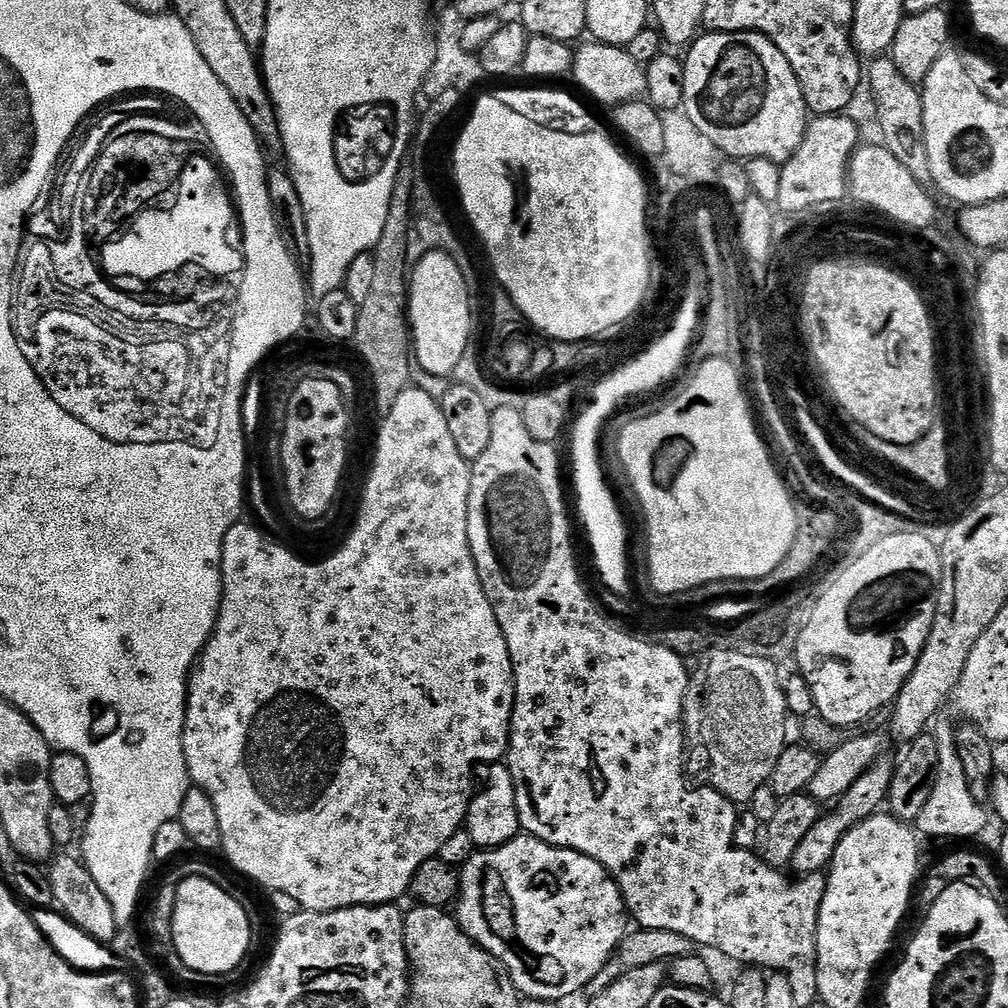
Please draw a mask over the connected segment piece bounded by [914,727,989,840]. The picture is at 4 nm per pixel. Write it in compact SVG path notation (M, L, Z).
M950 727L942 729L941 732L937 731L935 738L938 744L938 762L936 778L933 781L933 793L930 794L926 806L922 807L920 816L914 821L915 827L928 836L953 836L956 840L976 836L983 830L989 813L981 801L970 796L965 771L962 770L962 761L958 758L953 729Z

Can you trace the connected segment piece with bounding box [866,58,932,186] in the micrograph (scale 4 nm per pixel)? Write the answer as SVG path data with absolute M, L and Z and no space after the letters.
M876 58L866 68L866 88L872 91L872 104L876 107L876 120L880 123L879 139L898 162L902 162L910 174L923 186L932 184L930 174L930 154L926 154L926 134L924 133L924 97L921 89L902 78L898 66L891 58Z

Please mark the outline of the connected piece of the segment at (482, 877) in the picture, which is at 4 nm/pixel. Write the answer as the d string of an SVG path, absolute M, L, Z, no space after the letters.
M527 834L515 836L497 848L473 853L464 868L462 864L459 869L460 894L454 915L460 921L460 929L502 962L521 997L559 1002L575 992L583 993L626 935L624 899L612 875L586 854L547 844Z

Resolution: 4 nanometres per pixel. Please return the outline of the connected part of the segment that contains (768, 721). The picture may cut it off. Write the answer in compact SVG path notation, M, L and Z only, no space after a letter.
M721 646L717 652L711 650L705 651L699 657L700 665L694 668L688 682L688 692L684 695L684 731L686 733L686 744L689 749L692 748L698 755L704 756L704 760L708 763L708 780L707 787L714 789L715 792L721 792L725 798L731 800L737 806L744 806L747 800L752 800L760 792L760 787L763 789L768 783L768 779L772 776L774 770L774 762L778 762L778 754L782 754L785 748L784 743L784 721L789 719L790 713L786 706L786 698L784 697L784 689L782 687L781 677L776 677L773 661L763 660L762 658L754 658L750 654L738 654L733 652L727 646Z

